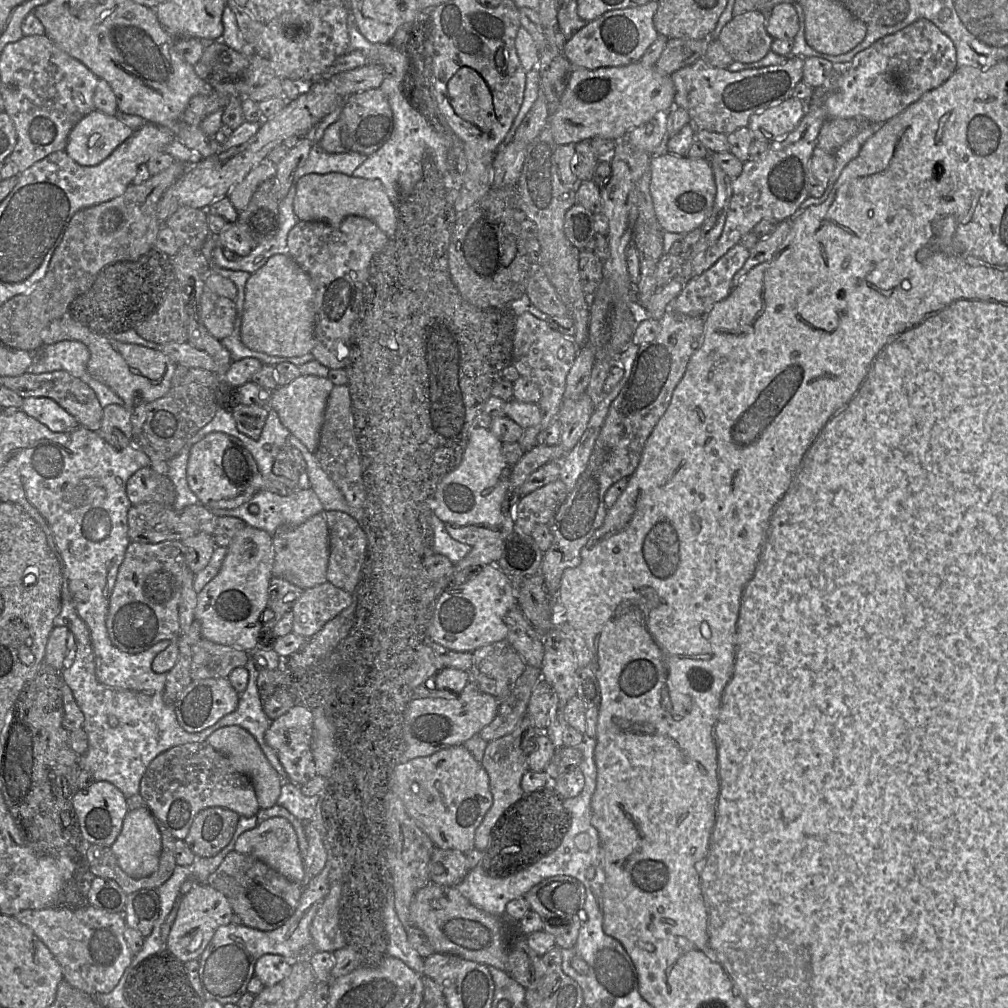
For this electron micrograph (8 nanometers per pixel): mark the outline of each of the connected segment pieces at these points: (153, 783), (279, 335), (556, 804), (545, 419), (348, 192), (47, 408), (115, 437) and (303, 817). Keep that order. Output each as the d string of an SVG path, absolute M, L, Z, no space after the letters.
M192 742L174 746L155 757L149 764L140 783L139 794L157 821L161 821L177 839L184 840L196 815L204 808L221 806L237 812L240 816L252 817L260 810L251 780L239 772L221 752L205 742Z
M275 254L245 285L240 340L250 350L269 356L297 357L314 347L315 290L308 274L288 255Z
M551 784L524 794L497 821L490 835L488 847L481 861L486 873L503 878L514 873L513 869L527 866L555 850L561 843L571 823L571 816L564 807L563 798Z
M530 313L516 316L511 365L521 377L533 382L540 390L540 400L537 405L541 411L541 422L537 426L524 429L518 441L525 452L537 445L538 434L556 419L564 400L566 378L578 350L573 338L553 330L544 320Z
M339 172L306 174L296 183L293 209L301 221L323 221L332 227L338 227L347 216L357 215L375 222L389 238L396 229L395 205L378 179L360 178Z
M23 398L20 409L52 432L66 432L79 426L73 416L50 398Z
M110 404L103 408L101 425L97 433L116 449L134 445L131 410L116 404Z
M283 781L277 804L288 810L299 821L310 822L321 796L304 796L298 785Z

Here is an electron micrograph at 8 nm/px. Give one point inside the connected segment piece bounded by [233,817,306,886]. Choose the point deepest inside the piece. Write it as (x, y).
(274, 842)

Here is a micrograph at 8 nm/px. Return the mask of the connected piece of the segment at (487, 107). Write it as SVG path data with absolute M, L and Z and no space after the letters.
M461 67L448 81L450 104L463 120L482 131L490 131L496 122L493 100L483 77L474 69Z

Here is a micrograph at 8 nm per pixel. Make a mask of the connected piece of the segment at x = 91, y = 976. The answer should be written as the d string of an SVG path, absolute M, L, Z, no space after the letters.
M84 904L76 908L23 910L13 917L32 930L49 949L61 967L63 980L86 994L111 992L132 962L133 955L124 938L127 924L123 913Z

